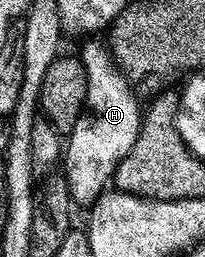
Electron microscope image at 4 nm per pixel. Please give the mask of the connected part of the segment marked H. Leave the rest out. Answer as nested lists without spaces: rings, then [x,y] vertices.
[[[96,37],[89,38],[85,42],[88,44],[78,51],[88,74],[86,110],[72,127],[62,151],[62,179],[68,183],[71,202],[76,205],[95,204],[105,194],[106,188],[113,182],[116,166],[126,153],[130,153],[134,141],[138,141],[142,118],[142,105],[140,107],[139,101],[132,96],[132,87],[128,84],[131,82],[118,70],[111,50],[98,40]]]

